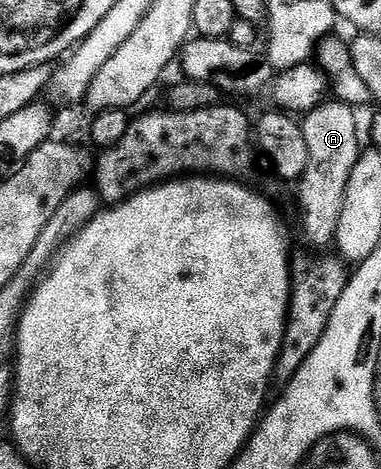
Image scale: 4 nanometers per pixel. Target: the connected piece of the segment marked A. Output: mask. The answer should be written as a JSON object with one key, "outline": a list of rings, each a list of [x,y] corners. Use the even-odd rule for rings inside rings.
{"outline":[[[324,101],[319,107],[313,108],[312,111],[307,112],[302,116],[301,126],[305,133],[305,146],[309,153],[309,163],[303,174],[303,178],[298,180],[297,187],[299,187],[299,207],[303,210],[303,235],[315,247],[331,247],[337,237],[337,225],[341,221],[341,209],[345,209],[345,188],[349,186],[349,173],[353,173],[353,165],[357,165],[361,154],[361,146],[359,147],[359,127],[355,124],[356,112],[352,108],[346,107],[343,103],[338,101]]]}

